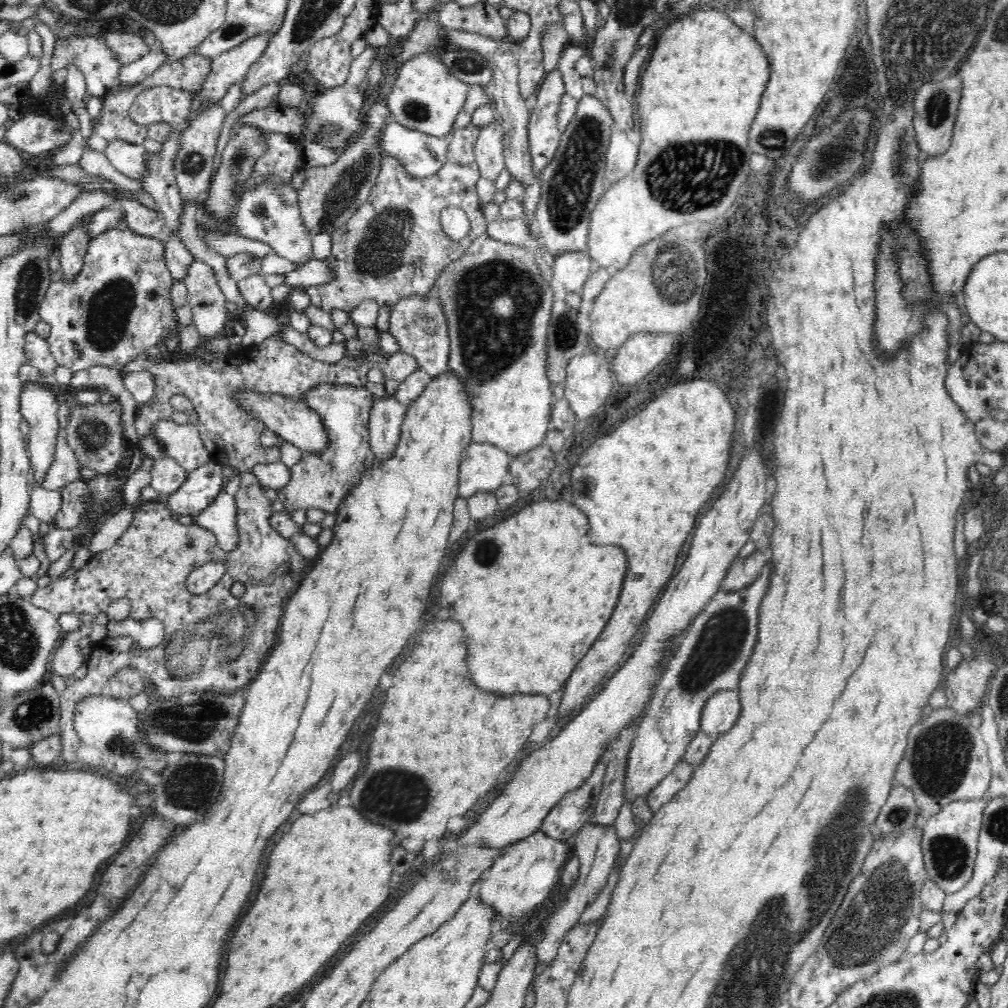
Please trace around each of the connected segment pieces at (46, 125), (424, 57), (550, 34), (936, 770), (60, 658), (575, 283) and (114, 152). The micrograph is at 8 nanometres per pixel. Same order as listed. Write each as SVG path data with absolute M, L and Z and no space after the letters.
M25 111L20 120L6 130L4 143L18 149L27 158L45 155L72 139L72 128L65 121Z
M422 51L399 62L384 105L390 118L400 125L442 138L454 126L468 89L469 85L454 77L434 51Z
M548 23L541 32L540 44L544 69L552 72L557 68L562 52L571 44L571 36L561 23Z
M950 706L928 710L920 722L909 728L907 743L898 763L894 780L912 789L918 817L923 820L936 814L945 804L954 802L954 800L984 798L992 780L991 764L984 737L979 728L972 726L970 715L960 713Z
M72 630L65 633L58 642L54 652L50 656L52 658L52 670L62 677L74 675L77 668L84 664L84 653L80 648L80 638L82 633L80 630Z
M568 252L549 262L552 278L549 281L554 300L564 300L571 293L581 293L582 285L593 267L588 252Z
M114 138L106 144L102 155L106 156L118 172L130 178L141 177L145 171L143 164L146 160L146 150L143 144Z

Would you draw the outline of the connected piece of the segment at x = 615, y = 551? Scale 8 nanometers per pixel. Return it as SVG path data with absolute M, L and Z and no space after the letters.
M564 500L528 504L514 516L478 532L464 545L440 580L440 604L464 626L468 670L476 686L490 692L552 694L594 644L608 622L624 580L624 552L616 546L594 546L586 538L588 518Z

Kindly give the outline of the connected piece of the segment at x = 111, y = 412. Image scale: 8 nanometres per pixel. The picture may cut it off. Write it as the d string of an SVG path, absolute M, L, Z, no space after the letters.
M98 401L90 405L76 405L68 417L65 429L66 440L74 452L76 460L102 474L108 474L112 469L119 468L119 462L128 444L121 435L119 423L119 406L110 401L103 404Z

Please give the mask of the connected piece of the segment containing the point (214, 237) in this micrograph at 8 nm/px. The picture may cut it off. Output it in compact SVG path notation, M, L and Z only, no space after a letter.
M200 232L208 248L216 251L221 257L230 258L231 254L250 252L254 256L264 258L271 250L271 246L260 240L252 240L240 234L218 234L218 232Z

